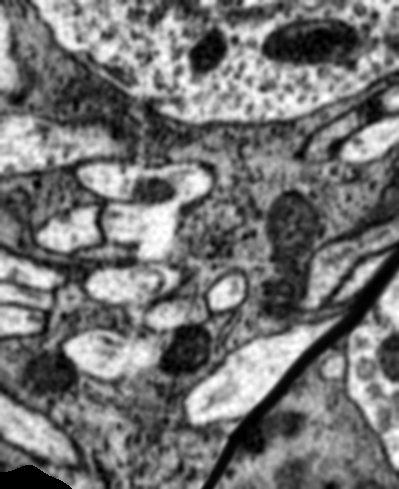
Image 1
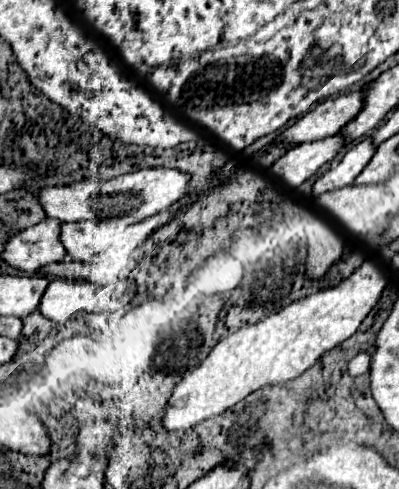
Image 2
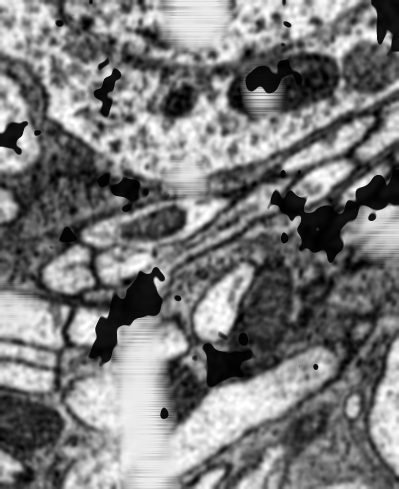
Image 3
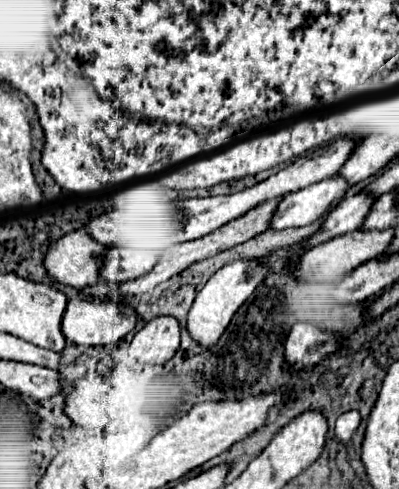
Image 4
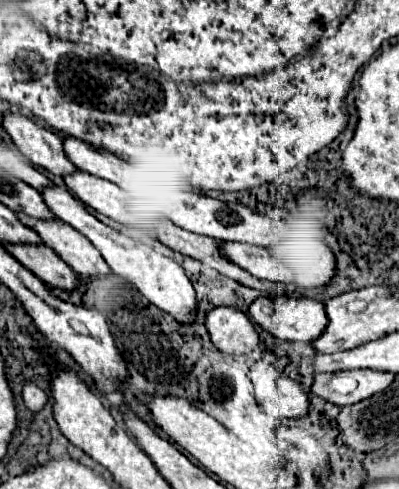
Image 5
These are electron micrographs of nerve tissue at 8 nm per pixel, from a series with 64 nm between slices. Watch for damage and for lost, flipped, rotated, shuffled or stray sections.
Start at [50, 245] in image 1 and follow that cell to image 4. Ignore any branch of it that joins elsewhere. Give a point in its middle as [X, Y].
[76, 262]

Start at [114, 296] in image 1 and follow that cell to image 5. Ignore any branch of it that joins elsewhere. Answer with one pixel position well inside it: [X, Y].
[299, 319]

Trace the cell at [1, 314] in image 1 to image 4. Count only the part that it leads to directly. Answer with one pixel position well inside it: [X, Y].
[40, 384]

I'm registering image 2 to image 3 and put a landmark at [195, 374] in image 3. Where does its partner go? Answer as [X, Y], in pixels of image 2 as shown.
[198, 327]

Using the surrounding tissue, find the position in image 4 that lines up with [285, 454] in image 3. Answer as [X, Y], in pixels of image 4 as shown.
[271, 475]

